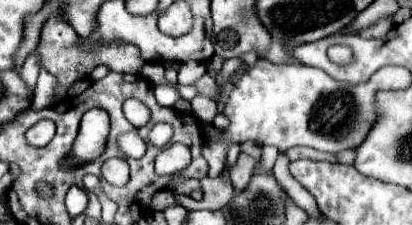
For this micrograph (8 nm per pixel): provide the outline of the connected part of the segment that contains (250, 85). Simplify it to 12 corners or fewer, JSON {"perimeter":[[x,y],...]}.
{"perimeter":[[260,60],[236,80],[218,176],[232,144],[354,150],[374,122],[370,84]]}

